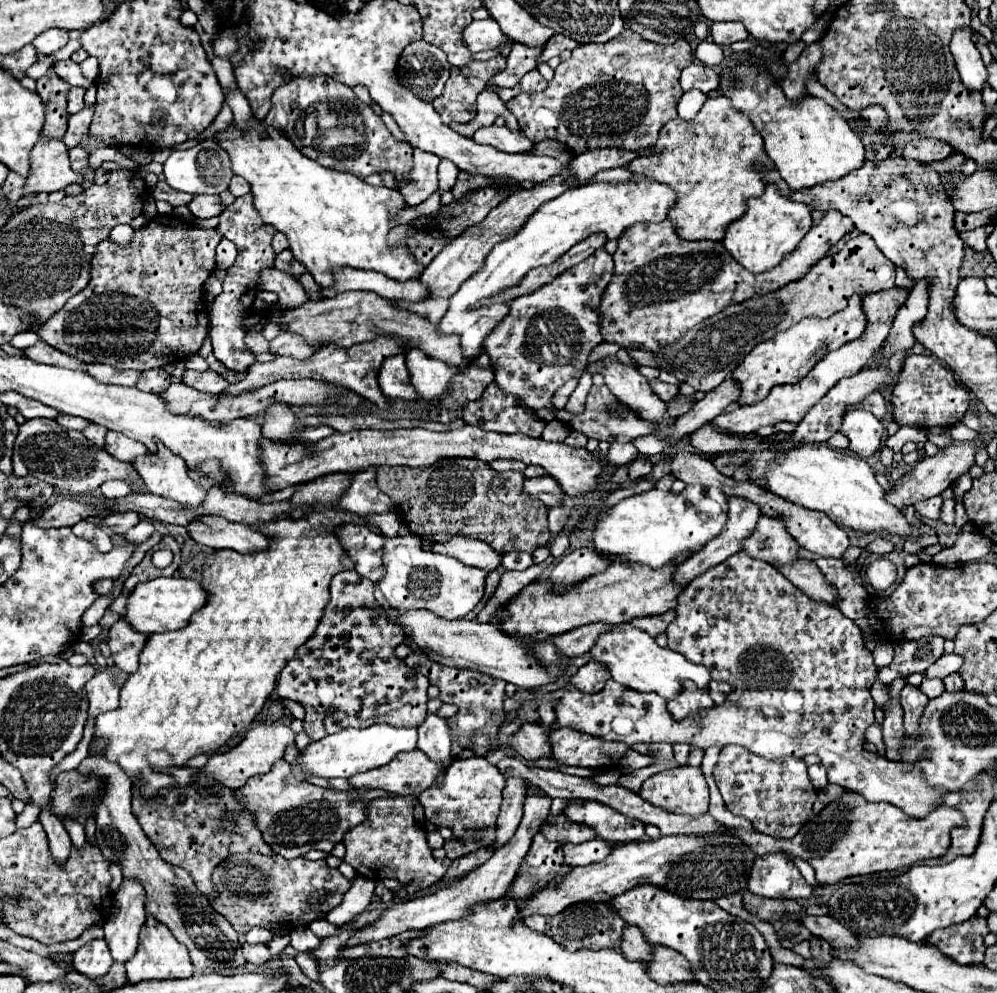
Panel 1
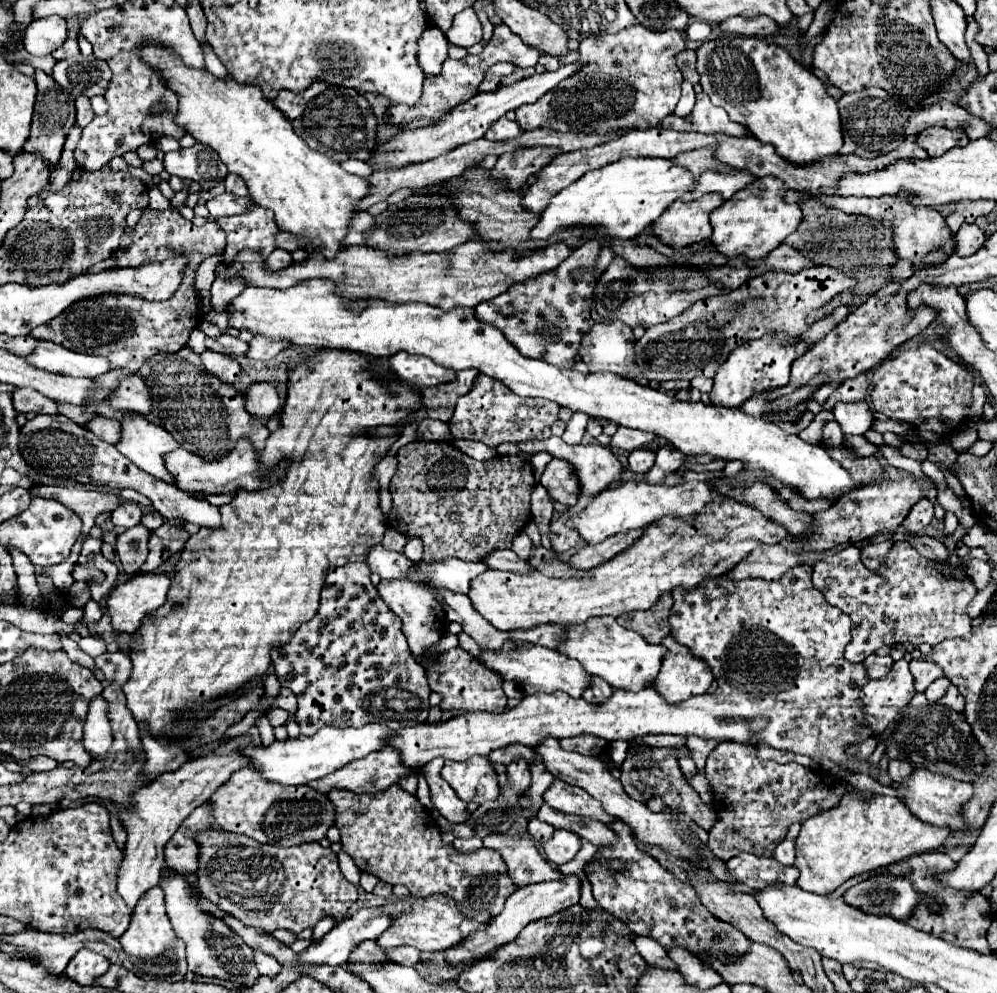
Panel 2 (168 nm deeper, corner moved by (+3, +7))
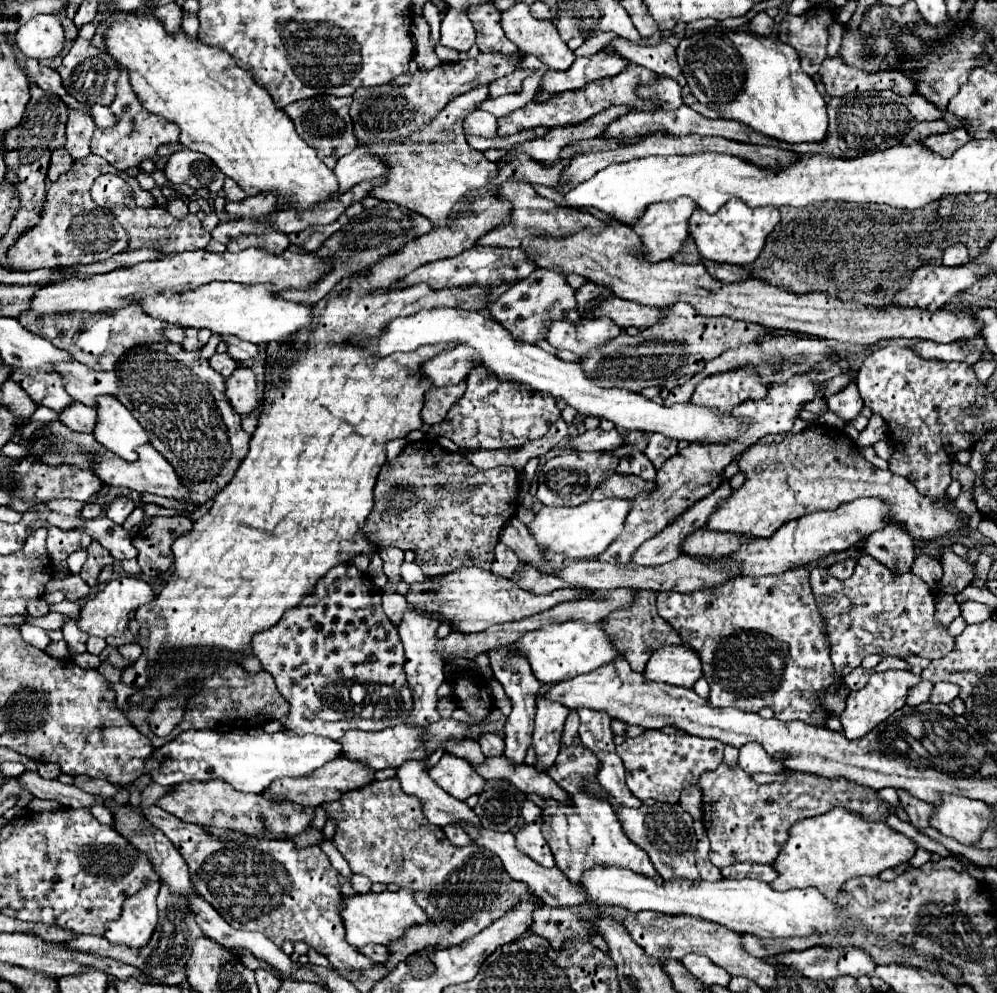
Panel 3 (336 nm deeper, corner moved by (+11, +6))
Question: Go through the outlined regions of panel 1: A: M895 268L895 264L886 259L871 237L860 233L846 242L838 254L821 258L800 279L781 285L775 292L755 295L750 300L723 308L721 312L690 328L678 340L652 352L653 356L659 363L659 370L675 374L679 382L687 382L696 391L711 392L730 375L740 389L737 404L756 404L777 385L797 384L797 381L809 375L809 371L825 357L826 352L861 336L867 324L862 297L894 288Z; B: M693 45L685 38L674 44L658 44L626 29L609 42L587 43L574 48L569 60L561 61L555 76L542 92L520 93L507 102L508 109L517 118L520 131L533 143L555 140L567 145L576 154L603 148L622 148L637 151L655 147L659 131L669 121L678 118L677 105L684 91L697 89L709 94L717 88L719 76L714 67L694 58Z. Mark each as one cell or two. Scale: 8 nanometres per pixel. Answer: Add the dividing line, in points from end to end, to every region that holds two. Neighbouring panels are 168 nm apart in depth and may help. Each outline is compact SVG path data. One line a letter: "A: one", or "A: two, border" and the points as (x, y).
A: two, border (861, 297), (854, 294), (843, 309), (824, 318), (804, 317), (757, 343), (730, 375)
B: two, border (695, 60), (691, 61), (679, 74), (679, 84), (684, 90)

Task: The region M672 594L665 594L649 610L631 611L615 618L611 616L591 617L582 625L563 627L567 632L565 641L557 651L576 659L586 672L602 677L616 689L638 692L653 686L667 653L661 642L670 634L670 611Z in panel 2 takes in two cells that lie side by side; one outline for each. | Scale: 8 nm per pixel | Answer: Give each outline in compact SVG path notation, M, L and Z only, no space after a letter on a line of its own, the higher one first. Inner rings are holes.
M665 594L649 610L631 611L616 621L622 627L640 633L648 643L661 644L671 631L669 616L672 605L672 594Z
M611 616L591 617L582 625L569 625L563 628L567 632L567 637L557 647L557 651L579 661L586 672L602 677L602 680L613 688L625 691L638 692L653 686L667 653L664 645L648 643L640 633L622 627L616 618Z

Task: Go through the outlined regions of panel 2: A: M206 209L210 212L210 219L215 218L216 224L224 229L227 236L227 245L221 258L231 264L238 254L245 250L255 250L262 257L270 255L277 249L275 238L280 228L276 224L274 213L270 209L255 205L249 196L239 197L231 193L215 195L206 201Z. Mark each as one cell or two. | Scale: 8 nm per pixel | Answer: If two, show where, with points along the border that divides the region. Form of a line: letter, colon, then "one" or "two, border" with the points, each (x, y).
A: two, border (254, 205), (252, 204), (244, 212), (217, 216), (215, 218)

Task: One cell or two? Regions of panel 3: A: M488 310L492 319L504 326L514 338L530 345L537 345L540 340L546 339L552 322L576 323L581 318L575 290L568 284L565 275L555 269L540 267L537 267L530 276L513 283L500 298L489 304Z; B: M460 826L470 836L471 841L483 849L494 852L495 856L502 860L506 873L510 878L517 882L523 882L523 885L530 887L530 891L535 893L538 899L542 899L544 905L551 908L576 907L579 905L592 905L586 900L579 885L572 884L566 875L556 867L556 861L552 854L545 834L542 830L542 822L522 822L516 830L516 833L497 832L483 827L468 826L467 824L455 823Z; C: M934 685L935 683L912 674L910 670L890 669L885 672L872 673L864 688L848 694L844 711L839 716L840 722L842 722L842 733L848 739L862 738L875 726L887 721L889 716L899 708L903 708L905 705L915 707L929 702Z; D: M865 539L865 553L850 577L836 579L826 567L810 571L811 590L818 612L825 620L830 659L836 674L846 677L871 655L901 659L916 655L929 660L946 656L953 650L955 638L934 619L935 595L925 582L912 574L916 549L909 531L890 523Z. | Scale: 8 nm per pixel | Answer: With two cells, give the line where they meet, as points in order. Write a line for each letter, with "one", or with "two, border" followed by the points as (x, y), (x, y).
A: one
B: two, border (514, 834), (514, 843), (519, 849), (546, 867), (554, 866)
C: two, border (922, 680), (907, 693), (905, 698), (906, 704)
D: two, border (865, 553), (868, 553), (895, 574), (910, 571)

